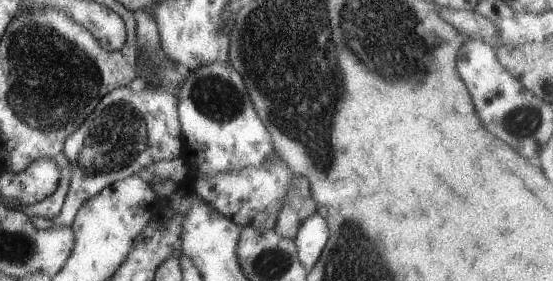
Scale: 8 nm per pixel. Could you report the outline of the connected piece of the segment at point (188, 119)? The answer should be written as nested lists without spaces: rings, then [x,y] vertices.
[[[211,62],[203,64],[196,70],[191,70],[184,84],[178,92],[178,114],[185,148],[195,158],[189,160],[202,176],[213,176],[217,172],[229,172],[231,168],[245,168],[245,166],[261,166],[265,158],[274,152],[271,134],[257,115],[245,82],[239,72],[236,72],[229,62]]]

